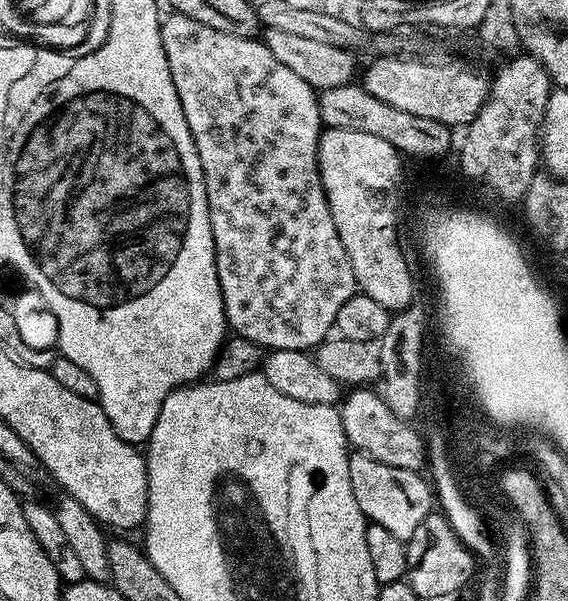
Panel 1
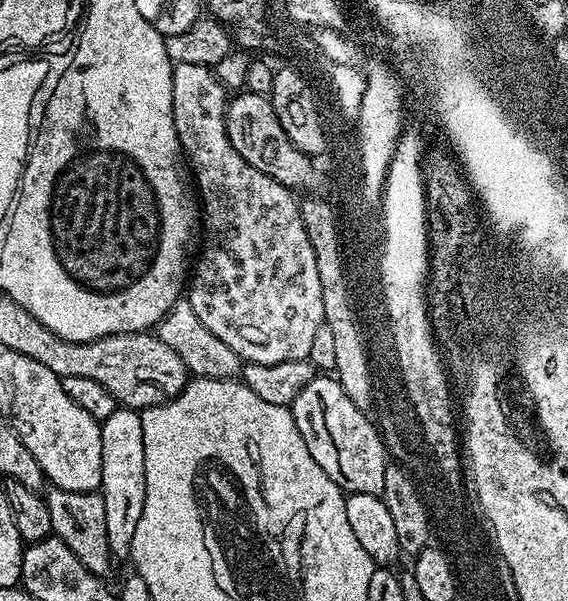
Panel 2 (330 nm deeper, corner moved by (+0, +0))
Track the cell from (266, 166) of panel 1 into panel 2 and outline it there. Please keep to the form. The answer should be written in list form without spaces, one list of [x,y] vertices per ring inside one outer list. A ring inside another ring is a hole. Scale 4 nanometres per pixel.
[[[177,64],[172,69],[172,125],[176,131],[176,137],[180,140],[183,155],[192,163],[191,175],[194,177],[195,187],[198,189],[198,200],[202,205],[202,232],[204,228],[204,245],[200,248],[200,257],[195,257],[194,267],[190,272],[190,279],[186,284],[186,298],[198,314],[198,322],[214,334],[214,338],[222,338],[238,354],[241,361],[249,364],[273,364],[274,362],[294,362],[295,360],[307,360],[310,354],[310,345],[318,326],[324,324],[324,307],[322,306],[322,282],[318,282],[318,262],[314,262],[314,246],[310,246],[310,238],[306,234],[306,226],[302,222],[302,214],[297,197],[284,184],[279,184],[274,178],[262,174],[262,170],[254,170],[238,150],[230,142],[226,134],[226,110],[228,109],[229,93],[220,84],[219,78],[213,69],[206,66],[186,66]]]

